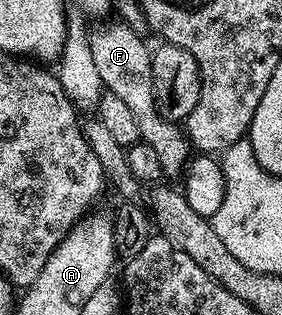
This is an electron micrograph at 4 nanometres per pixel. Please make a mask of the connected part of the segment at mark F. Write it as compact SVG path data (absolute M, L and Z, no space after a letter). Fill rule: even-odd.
M108 22L97 23L100 25L96 29L93 27L88 33L91 53L94 54L95 68L98 70L103 87L110 94L115 94L125 106L130 106L130 111L134 113L134 119L138 121L140 139L143 143L154 146L154 151L162 162L164 176L172 178L170 176L178 175L177 177L179 177L190 161L190 145L185 129L179 123L168 120L157 109L156 91L152 85L152 52L150 48L144 45L143 39L145 37L141 33L135 32L129 24L123 22L117 22L117 24L104 23Z

